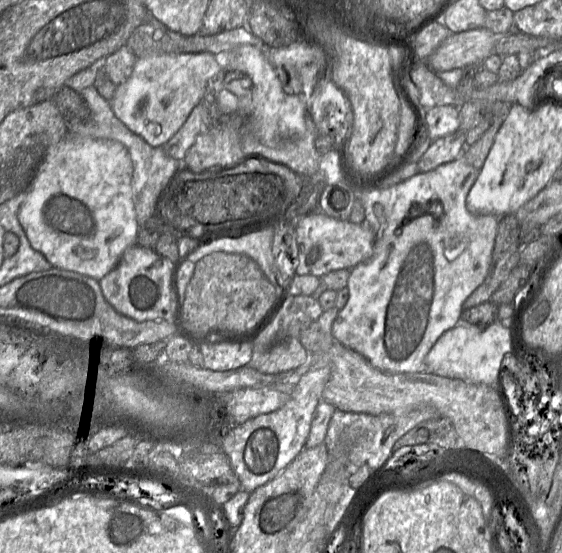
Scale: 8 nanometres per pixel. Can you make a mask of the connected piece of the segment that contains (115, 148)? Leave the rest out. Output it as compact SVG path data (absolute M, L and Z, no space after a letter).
M69 134L49 149L18 213L30 245L42 253L52 267L102 279L119 262L127 248L137 244L139 223L133 201L133 164L126 147L104 138Z

